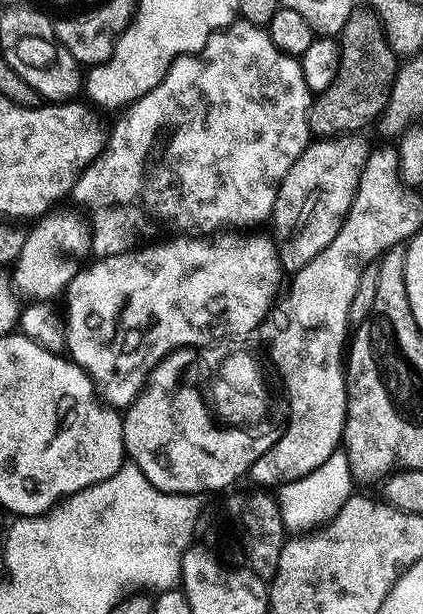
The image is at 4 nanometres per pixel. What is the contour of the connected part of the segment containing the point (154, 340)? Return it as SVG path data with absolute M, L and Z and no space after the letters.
M221 231L218 237L215 235L173 235L170 241L157 239L152 243L142 244L135 249L128 249L125 253L111 255L94 260L94 265L86 264L71 279L68 289L63 294L63 301L69 304L69 310L64 310L65 322L65 347L68 356L78 367L93 381L93 388L103 398L104 404L109 407L128 407L136 399L138 393L145 385L145 379L149 376L149 370L154 369L159 361L162 361L168 353L175 349L186 347L209 347L212 341L221 341L224 337L245 337L252 329L262 328L263 322L268 318L269 310L278 300L277 288L281 285L281 254L277 251L274 238L266 235L260 237L255 231Z

